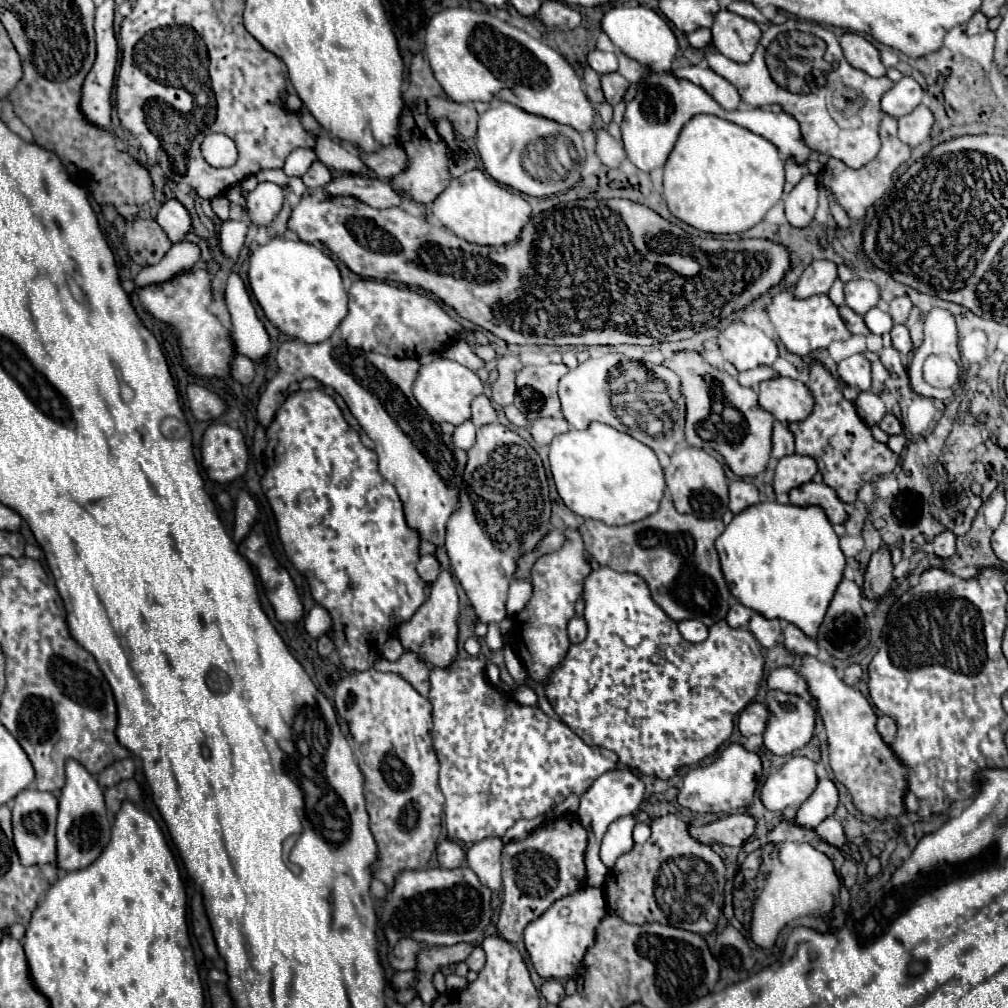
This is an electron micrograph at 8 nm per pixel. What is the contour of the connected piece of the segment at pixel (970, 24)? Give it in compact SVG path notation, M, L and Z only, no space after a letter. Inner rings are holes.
M977 11L967 23L965 23L965 33L967 35L979 35L979 33L985 33L987 31L987 17Z

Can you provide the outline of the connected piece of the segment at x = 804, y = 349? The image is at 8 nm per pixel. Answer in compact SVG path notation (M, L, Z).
M783 291L773 299L767 313L777 329L781 343L787 347L789 353L795 355L809 355L815 349L827 349L833 341L851 339L851 333L845 327L843 319L839 317L837 307L831 303L827 295L813 295L805 301L799 301L793 297L791 291Z

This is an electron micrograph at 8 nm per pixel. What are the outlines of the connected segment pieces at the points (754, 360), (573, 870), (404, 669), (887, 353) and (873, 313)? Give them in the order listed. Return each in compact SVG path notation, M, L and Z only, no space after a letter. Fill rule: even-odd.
M733 321L719 333L723 357L735 365L737 371L755 369L759 365L773 365L779 357L777 343L761 329Z
M565 819L549 821L541 827L537 827L527 839L511 841L503 847L501 861L503 861L503 905L497 917L497 935L509 943L517 943L523 939L523 929L527 923L535 921L539 915L543 915L557 899L575 893L585 885L585 847L587 847L587 831L581 827L577 819L573 819L573 825Z
M405 651L395 662L389 662L385 658L380 657L375 661L374 668L377 671L393 671L393 673L399 673L421 695L427 695L429 693L429 667L425 665L425 661L421 661L421 657L417 657L417 653Z
M883 347L881 353L879 353L879 357L881 357L881 363L885 365L885 369L889 373L895 373L899 377L905 375L905 367L901 363L901 353L895 347Z
M877 307L871 309L863 319L865 319L869 331L875 333L875 335L885 335L885 333L889 333L891 327L893 327L893 319L889 317L889 313L885 313L885 311L877 309Z

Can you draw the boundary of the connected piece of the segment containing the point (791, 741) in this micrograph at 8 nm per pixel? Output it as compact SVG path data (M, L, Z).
M767 691L765 705L771 717L763 739L773 755L789 755L811 741L815 729L815 709L811 703L783 691Z

